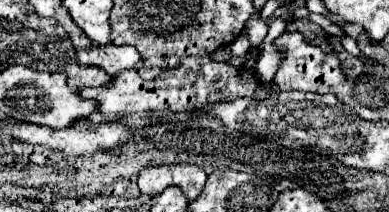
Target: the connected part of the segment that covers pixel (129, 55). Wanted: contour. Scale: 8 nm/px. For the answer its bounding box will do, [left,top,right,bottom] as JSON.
[76,43,142,77]

